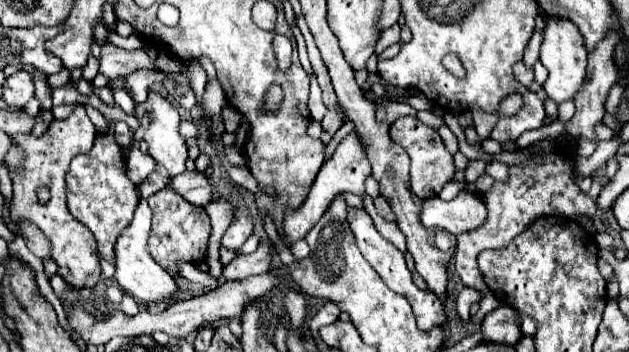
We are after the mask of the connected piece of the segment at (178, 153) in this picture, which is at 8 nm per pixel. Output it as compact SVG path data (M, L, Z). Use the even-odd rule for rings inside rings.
M147 91L147 101L143 103L135 103L135 117L139 119L141 123L141 117L147 115L149 119L149 125L147 125L147 131L143 135L143 141L147 143L149 147L149 155L159 163L163 165L171 177L179 175L185 171L185 157L187 157L187 147L185 147L185 139L179 135L179 123L181 123L181 117L179 117L179 111L165 99L161 97L157 91Z

